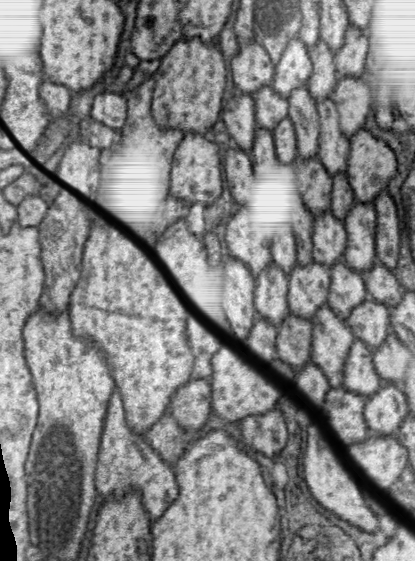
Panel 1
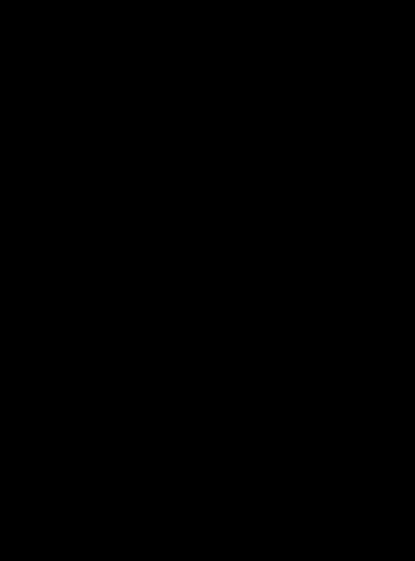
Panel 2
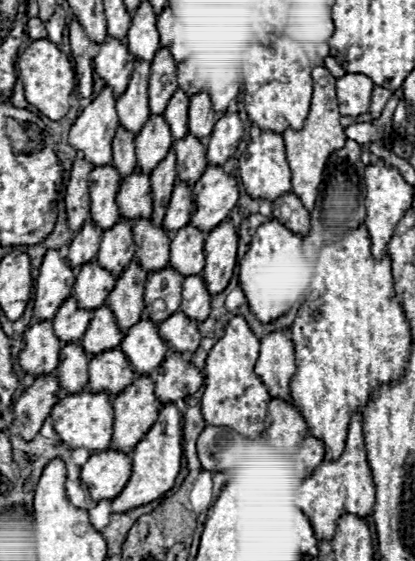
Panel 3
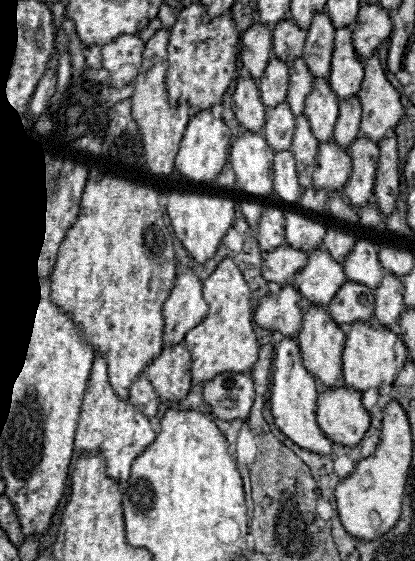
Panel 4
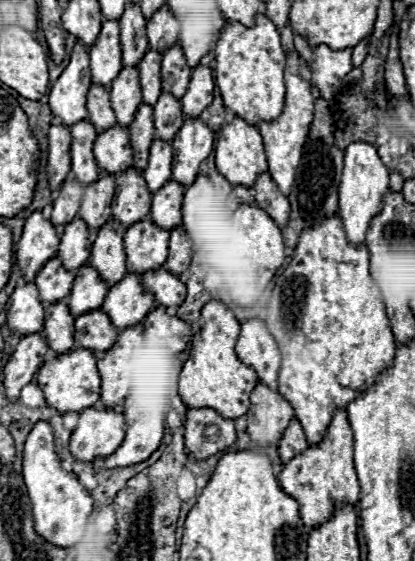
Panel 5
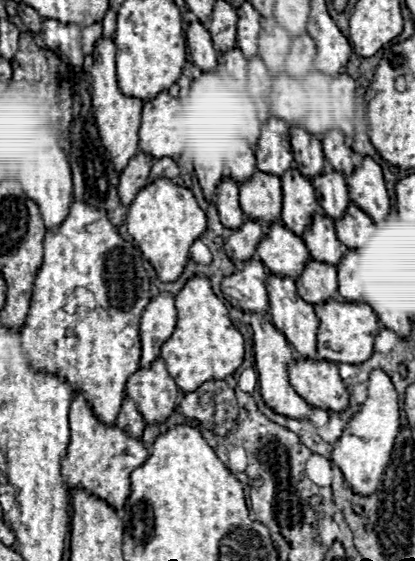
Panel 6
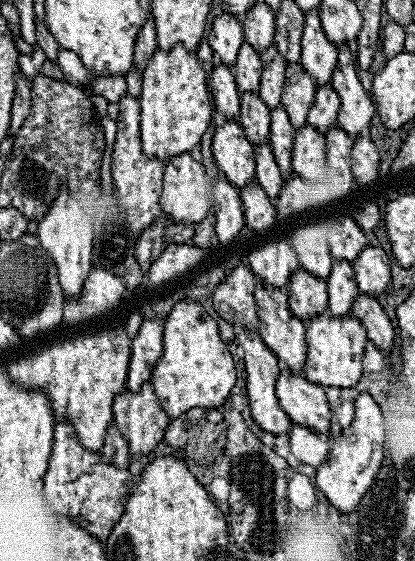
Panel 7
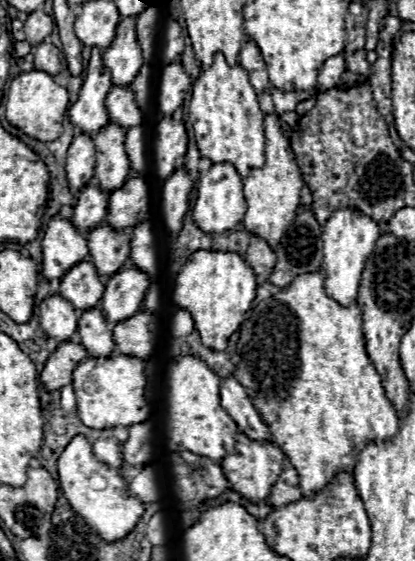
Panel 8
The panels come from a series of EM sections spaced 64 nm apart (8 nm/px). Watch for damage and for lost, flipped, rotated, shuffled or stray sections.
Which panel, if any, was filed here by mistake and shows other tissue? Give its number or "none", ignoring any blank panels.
none

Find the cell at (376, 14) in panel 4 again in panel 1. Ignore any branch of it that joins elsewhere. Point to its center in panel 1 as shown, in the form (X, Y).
(351, 97)

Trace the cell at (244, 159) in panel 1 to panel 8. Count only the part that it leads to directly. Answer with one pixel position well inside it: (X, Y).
(175, 85)

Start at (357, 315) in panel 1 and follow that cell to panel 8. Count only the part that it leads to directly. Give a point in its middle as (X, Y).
(110, 247)

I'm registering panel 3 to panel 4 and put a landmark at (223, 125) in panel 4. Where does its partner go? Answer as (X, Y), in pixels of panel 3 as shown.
(248, 154)

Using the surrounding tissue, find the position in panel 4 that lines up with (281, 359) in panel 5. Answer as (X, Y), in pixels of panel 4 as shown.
(160, 325)

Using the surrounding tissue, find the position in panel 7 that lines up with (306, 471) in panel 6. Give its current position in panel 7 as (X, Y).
(288, 498)

